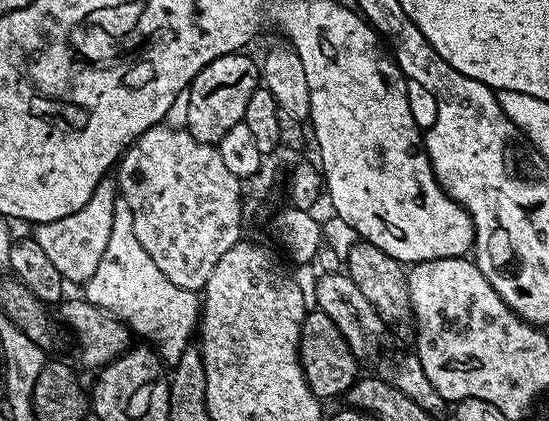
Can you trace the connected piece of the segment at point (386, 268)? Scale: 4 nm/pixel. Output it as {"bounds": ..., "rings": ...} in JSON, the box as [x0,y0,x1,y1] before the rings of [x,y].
{"bounds":[345,240,415,341],"rings":[[[359,240],[345,258],[345,272],[353,278],[353,282],[357,282],[357,287],[361,294],[365,294],[369,306],[377,310],[386,331],[390,335],[392,332],[399,340],[410,341],[415,330],[415,315],[409,302],[408,269],[389,254],[385,254],[385,250],[373,246],[367,240]]]}

